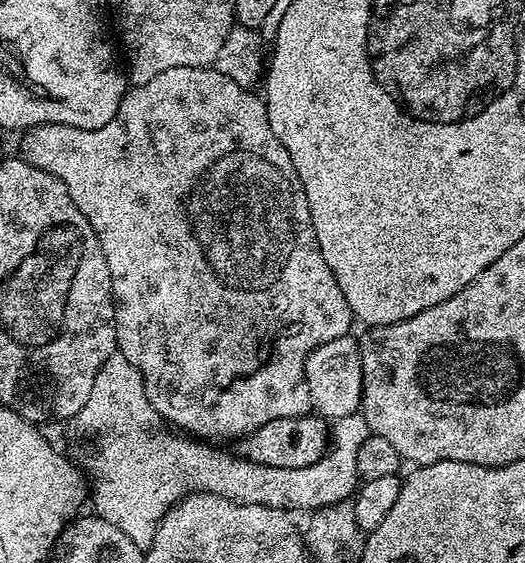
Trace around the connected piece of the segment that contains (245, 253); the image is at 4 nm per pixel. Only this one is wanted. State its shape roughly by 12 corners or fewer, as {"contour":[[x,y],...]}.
{"contour":[[265,99],[41,124],[163,421],[307,415],[352,313]]}

